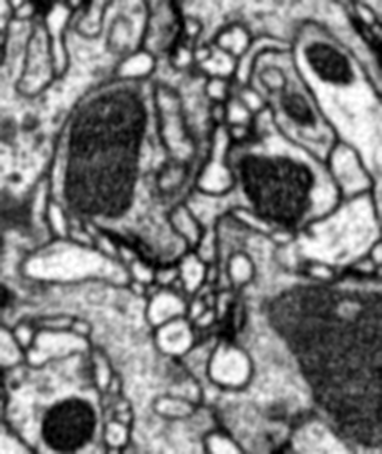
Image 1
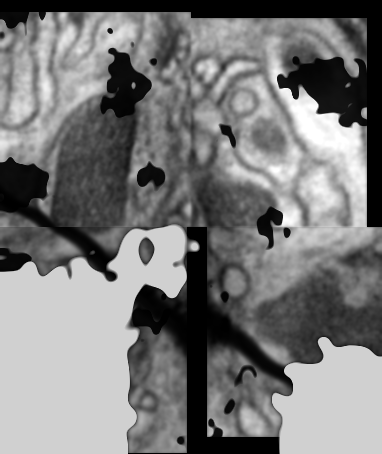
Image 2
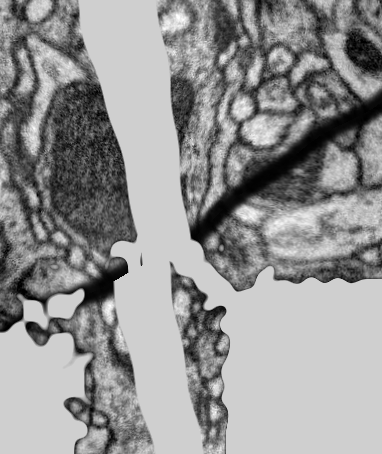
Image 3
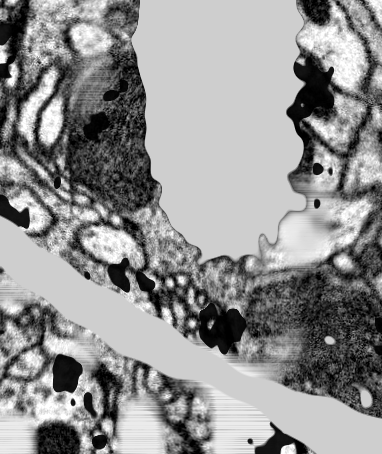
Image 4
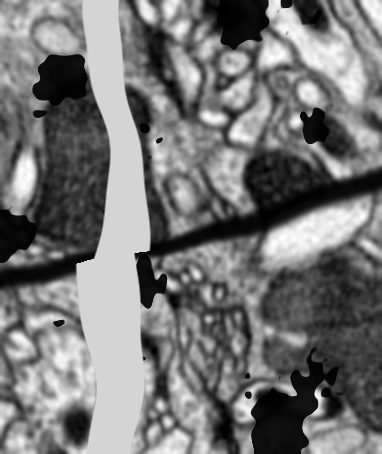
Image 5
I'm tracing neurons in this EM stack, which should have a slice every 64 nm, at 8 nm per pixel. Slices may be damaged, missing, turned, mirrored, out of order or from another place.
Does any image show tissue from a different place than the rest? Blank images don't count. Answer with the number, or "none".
none

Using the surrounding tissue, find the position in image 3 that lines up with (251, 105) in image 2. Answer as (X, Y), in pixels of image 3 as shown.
(328, 99)

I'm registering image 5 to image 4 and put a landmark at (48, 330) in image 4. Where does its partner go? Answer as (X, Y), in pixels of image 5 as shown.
(20, 306)

